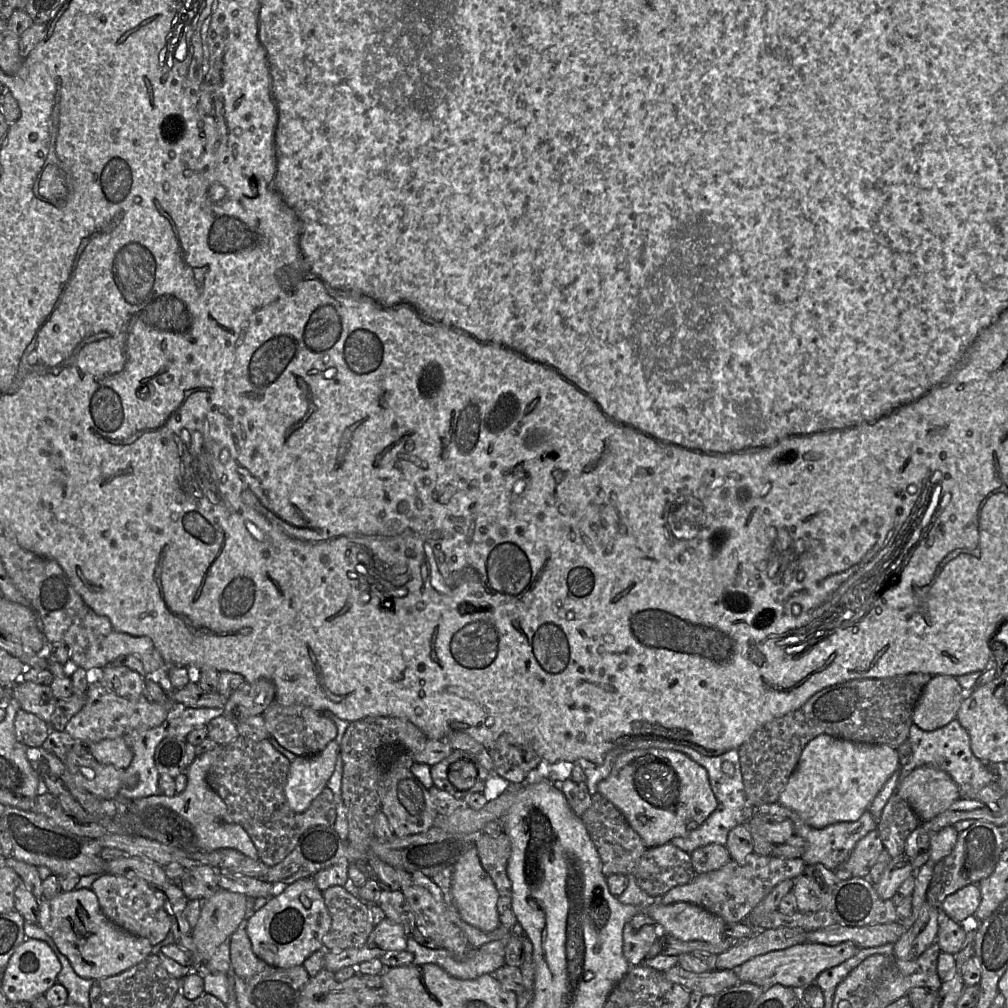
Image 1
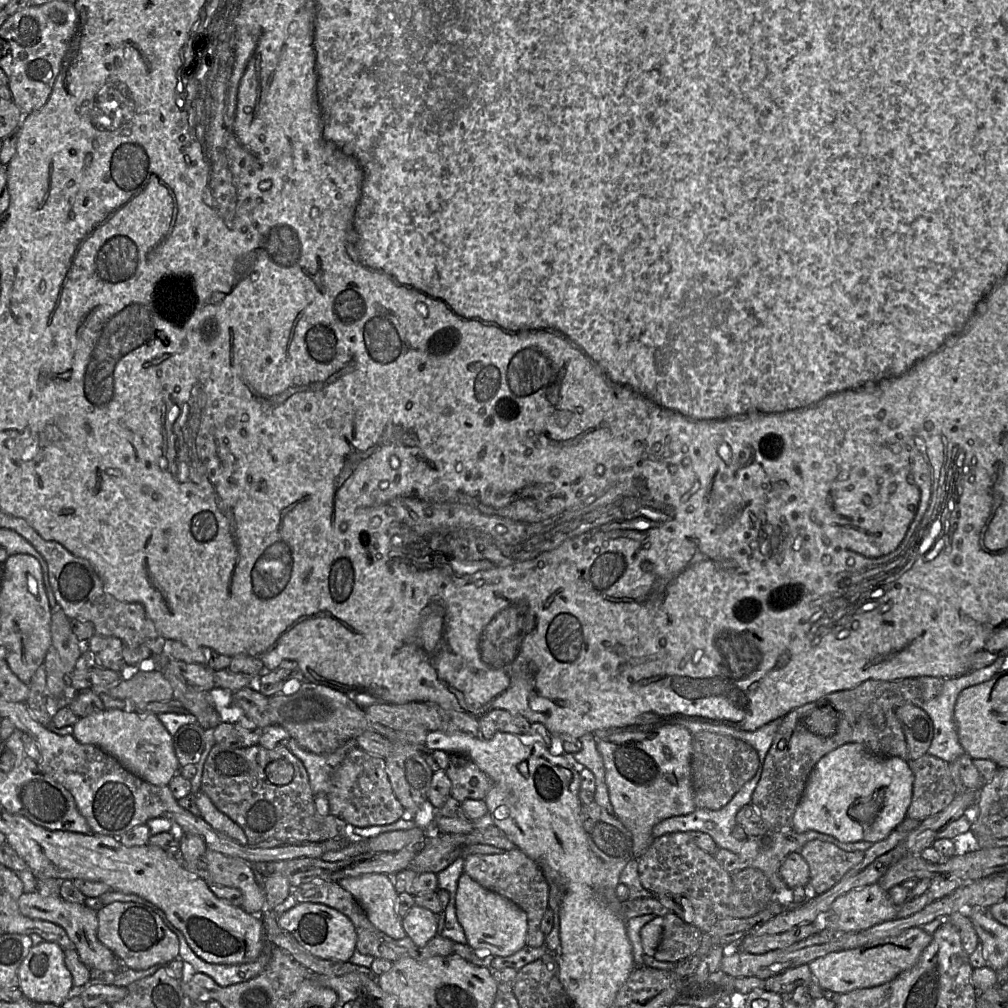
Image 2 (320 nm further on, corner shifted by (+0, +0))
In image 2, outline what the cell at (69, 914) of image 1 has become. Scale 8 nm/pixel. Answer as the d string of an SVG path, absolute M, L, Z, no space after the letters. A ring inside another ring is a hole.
M37 890L23 893L18 901L22 915L37 920L55 923L61 926L75 945L75 950L81 960L89 969L98 969L106 973L115 973L114 986L128 987L137 978L145 978L154 974L163 965L154 965L146 970L133 970L123 968L115 954L106 947L98 938L98 915L97 911L86 903L79 904L64 900L61 896L42 896Z

